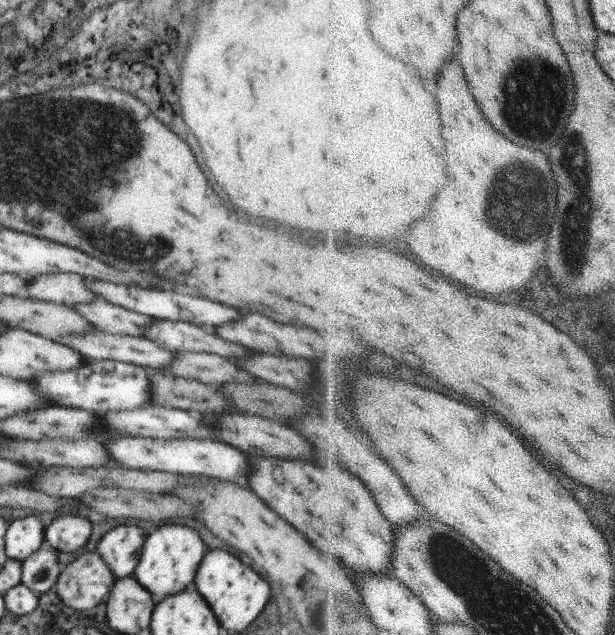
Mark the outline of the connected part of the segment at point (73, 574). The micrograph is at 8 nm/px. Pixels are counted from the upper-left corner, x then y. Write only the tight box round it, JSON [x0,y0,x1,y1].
[54,551,115,610]

